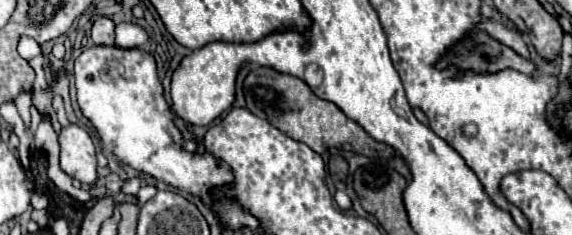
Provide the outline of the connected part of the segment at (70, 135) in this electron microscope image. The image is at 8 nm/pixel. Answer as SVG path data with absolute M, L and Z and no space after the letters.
M69 125L59 133L61 169L73 179L93 185L97 181L95 145L89 133L77 125Z

